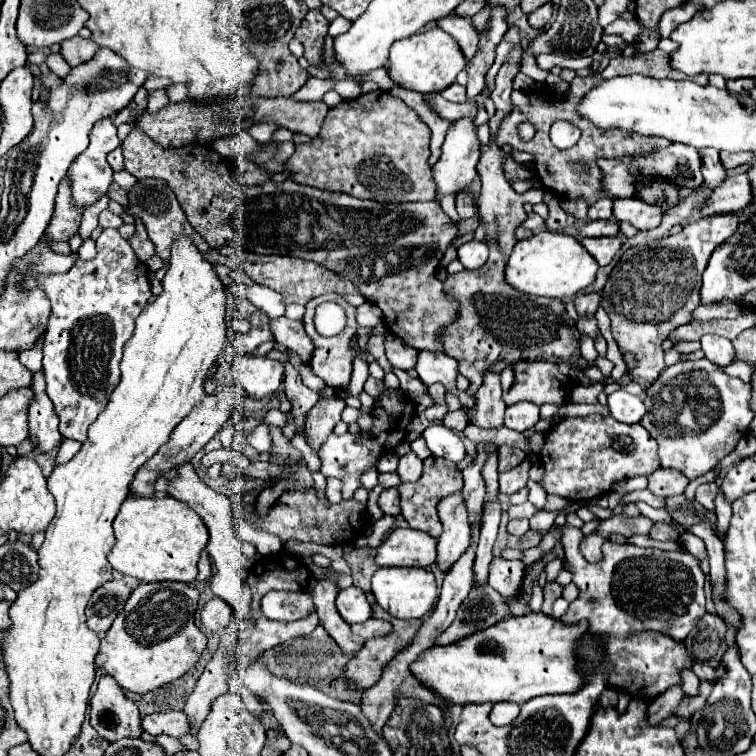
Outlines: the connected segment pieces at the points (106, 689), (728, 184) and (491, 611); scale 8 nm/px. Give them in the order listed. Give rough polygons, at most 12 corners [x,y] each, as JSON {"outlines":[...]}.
{"outlines":[[[102,675],[90,725],[108,741],[140,737],[138,707]],[[748,175],[728,177],[704,201],[704,217],[732,213],[752,201]],[[474,585],[454,623],[436,639],[450,645],[502,621],[508,603]]]}

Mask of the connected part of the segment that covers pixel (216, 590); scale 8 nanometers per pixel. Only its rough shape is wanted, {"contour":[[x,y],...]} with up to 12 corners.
{"contour":[[188,462],[168,479],[170,497],[192,507],[216,567],[210,591],[234,613],[250,611],[248,567],[234,541],[230,499]]}

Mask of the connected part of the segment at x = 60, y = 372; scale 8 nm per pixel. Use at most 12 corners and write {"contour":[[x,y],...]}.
{"contour":[[104,229],[96,257],[34,277],[52,301],[42,369],[84,443],[120,383],[148,269]]}

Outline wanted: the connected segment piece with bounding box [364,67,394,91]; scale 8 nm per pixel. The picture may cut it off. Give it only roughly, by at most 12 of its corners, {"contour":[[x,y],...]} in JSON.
{"contour":[[380,67],[372,71],[366,81],[374,81],[380,89],[390,91],[392,79]]}

